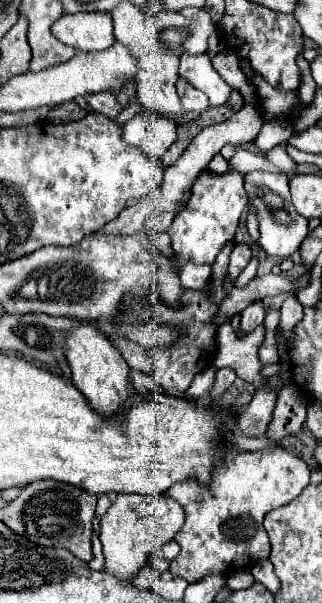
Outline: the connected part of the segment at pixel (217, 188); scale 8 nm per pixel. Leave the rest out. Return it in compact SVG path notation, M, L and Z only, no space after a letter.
M210 169L202 171L192 187L192 197L184 211L180 211L170 229L168 235L172 239L172 249L176 253L178 263L172 263L174 269L180 265L192 261L196 265L208 263L212 265L222 245L234 237L234 231L240 223L240 215L248 209L248 195L244 191L244 177L238 171L228 171L224 175L212 173Z

